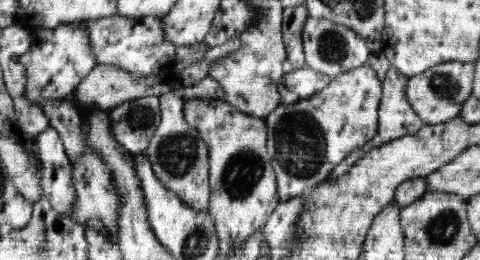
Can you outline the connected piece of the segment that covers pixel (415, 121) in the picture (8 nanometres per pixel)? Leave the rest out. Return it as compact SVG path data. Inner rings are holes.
M394 66L388 68L386 76L384 76L384 80L382 80L383 91L381 92L380 104L377 108L378 128L376 136L372 137L372 140L369 140L364 146L355 148L352 152L349 152L343 162L338 164L335 170L332 170L326 179L333 181L339 176L342 176L369 150L382 146L387 142L402 138L403 136L415 135L423 127L423 120L415 113L415 110L411 107L411 104L408 102L407 96L405 95L405 82L407 81L407 78L408 76L402 74L398 69L394 68Z

